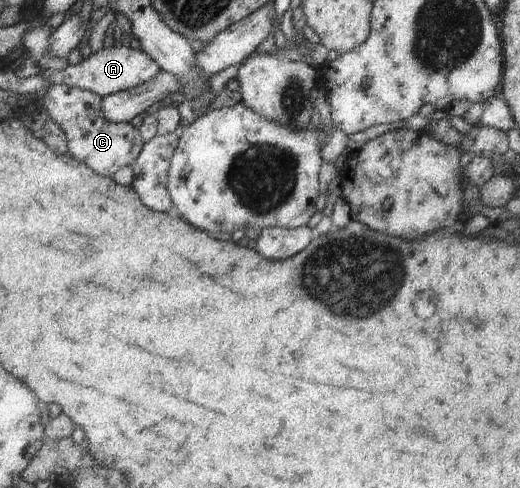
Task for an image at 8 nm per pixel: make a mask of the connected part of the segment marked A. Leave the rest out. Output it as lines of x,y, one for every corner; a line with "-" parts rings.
109,41
108,45
107,48
90,54
79,64
68,65
66,69
61,71
47,69
43,70
43,72
53,85
62,84
79,87
100,94
102,97
108,97
113,93
144,85
145,82
152,81
153,78
159,77
161,72
163,72
157,61
141,48
122,47
118,45
117,41
113,44

